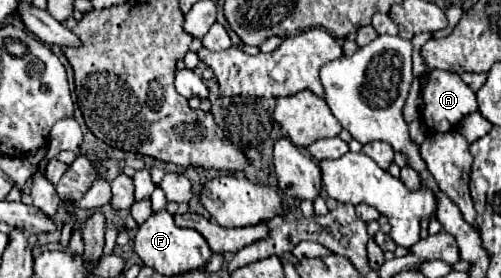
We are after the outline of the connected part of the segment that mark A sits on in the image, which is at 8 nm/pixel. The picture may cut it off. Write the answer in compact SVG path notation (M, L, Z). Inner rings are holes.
M432 70L424 78L422 86L422 100L424 100L424 110L422 110L422 120L428 132L450 132L458 128L458 122L478 110L476 102L476 92L470 90L470 86L464 84L464 80L454 74L454 72L444 72L444 70Z

